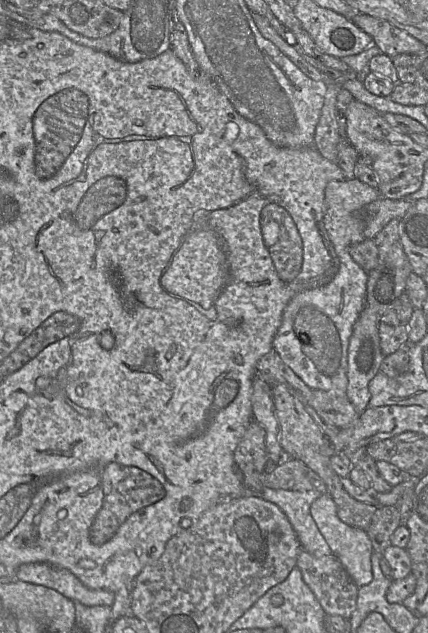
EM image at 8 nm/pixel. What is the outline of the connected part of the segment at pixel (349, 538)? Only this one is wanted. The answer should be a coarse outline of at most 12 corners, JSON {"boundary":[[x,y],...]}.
{"boundary":[[328,493],[310,514],[358,587],[373,579],[367,532],[342,522]]}

